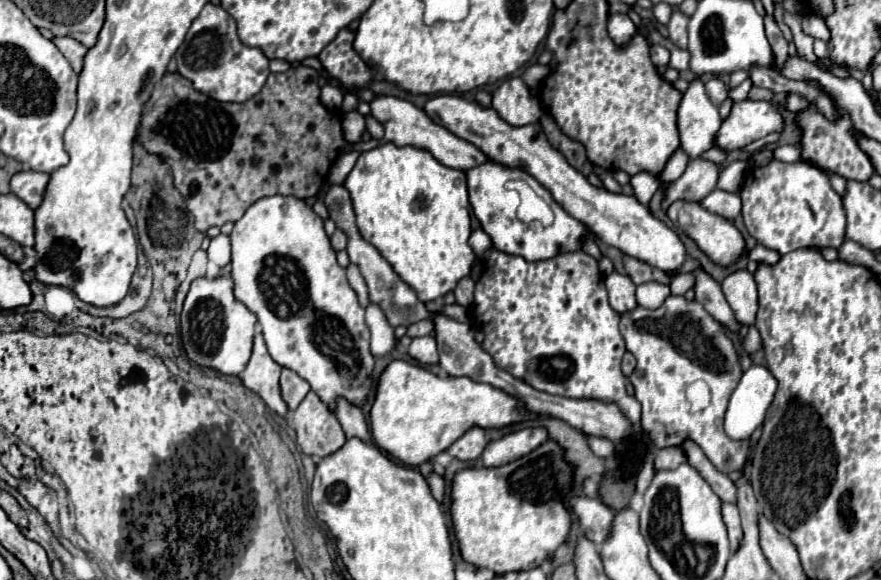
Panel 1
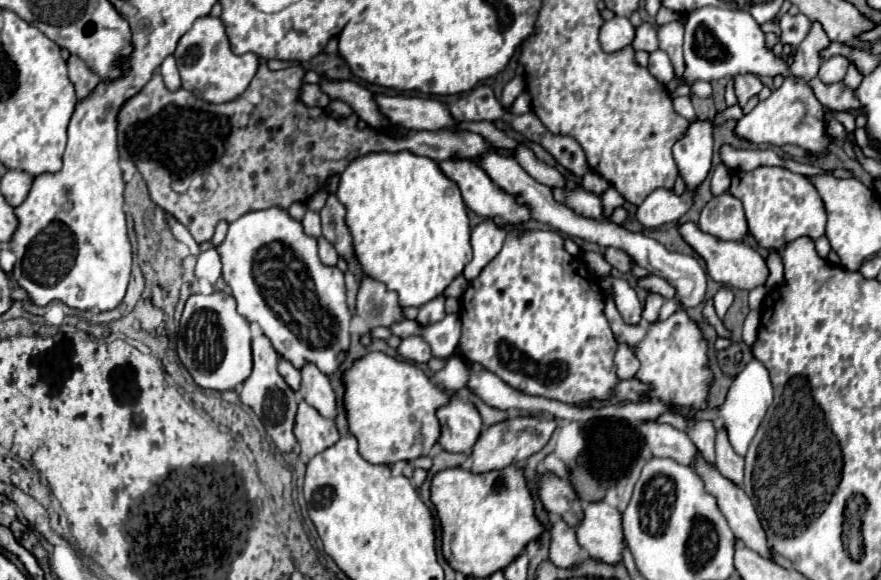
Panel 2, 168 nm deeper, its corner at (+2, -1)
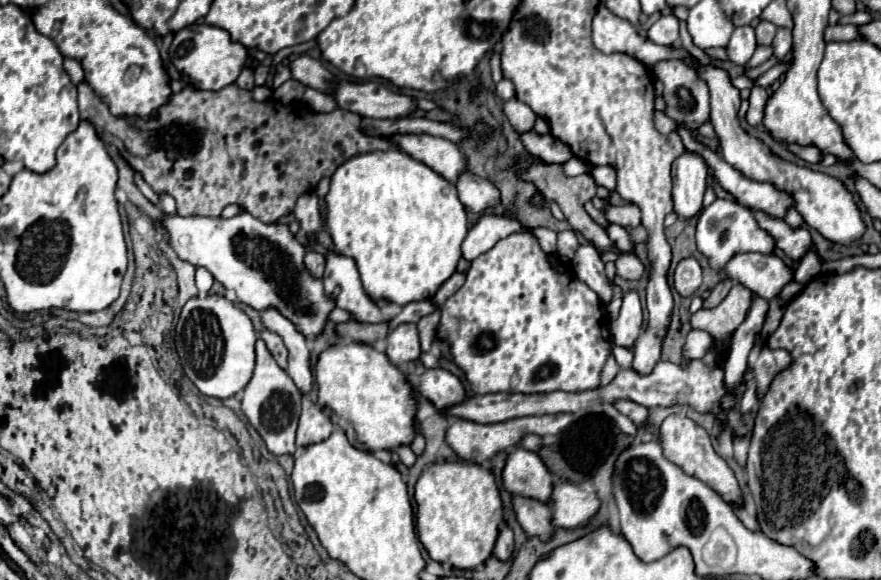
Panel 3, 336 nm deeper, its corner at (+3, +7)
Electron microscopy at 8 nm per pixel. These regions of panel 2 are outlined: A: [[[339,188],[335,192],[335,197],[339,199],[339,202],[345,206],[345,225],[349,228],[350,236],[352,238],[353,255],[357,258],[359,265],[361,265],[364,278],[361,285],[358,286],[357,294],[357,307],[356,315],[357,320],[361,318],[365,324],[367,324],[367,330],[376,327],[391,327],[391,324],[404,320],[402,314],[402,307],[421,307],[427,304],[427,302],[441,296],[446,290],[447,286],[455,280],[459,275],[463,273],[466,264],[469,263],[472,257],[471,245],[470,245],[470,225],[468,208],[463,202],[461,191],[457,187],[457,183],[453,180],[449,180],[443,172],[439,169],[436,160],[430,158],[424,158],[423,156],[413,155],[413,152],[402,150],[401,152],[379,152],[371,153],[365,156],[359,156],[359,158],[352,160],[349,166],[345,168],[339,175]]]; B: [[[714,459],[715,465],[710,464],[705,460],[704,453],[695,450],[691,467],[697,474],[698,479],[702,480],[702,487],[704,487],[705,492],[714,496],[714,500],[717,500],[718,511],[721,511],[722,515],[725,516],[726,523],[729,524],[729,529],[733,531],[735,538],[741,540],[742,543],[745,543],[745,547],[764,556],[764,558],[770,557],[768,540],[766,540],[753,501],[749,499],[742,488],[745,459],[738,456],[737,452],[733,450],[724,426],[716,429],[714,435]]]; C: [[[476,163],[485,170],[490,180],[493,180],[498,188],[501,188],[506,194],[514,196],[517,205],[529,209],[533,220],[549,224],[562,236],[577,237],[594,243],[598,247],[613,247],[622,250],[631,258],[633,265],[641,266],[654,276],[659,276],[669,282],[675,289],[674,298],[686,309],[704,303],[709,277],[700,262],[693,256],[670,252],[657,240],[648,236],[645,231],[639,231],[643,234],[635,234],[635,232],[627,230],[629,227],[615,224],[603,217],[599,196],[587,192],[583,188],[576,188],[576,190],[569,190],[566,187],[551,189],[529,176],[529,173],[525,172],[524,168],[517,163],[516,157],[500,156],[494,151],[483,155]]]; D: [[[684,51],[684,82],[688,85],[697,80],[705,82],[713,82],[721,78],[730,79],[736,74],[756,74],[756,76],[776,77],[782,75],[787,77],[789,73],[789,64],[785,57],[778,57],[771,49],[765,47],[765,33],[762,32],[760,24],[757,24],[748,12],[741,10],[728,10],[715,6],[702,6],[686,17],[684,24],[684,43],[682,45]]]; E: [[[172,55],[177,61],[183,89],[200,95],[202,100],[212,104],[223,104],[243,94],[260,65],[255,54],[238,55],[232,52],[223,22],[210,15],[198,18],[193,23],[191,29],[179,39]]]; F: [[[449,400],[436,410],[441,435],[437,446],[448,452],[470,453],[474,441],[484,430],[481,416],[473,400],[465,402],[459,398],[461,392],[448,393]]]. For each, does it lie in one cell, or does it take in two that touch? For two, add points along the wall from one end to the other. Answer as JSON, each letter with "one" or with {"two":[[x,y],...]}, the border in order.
{"A":{"two":[[364,275],[392,290],[401,307]]},"B":{"two":[[714,465],[723,475],[741,486]]},"C":{"two":[[552,189],[552,195],[558,201],[568,205],[578,213],[588,217],[602,217]]},"D":"one","E":"one","F":"one"}

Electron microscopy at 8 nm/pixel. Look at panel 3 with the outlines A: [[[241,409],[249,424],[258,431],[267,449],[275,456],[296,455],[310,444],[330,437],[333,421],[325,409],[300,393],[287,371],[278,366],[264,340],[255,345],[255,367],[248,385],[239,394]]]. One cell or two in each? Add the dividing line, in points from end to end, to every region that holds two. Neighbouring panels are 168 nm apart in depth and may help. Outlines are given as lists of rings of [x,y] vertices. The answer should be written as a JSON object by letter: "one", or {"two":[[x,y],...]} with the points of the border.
{"A":{"two":[[303,395],[300,399],[300,412],[294,440],[298,450]]}}

